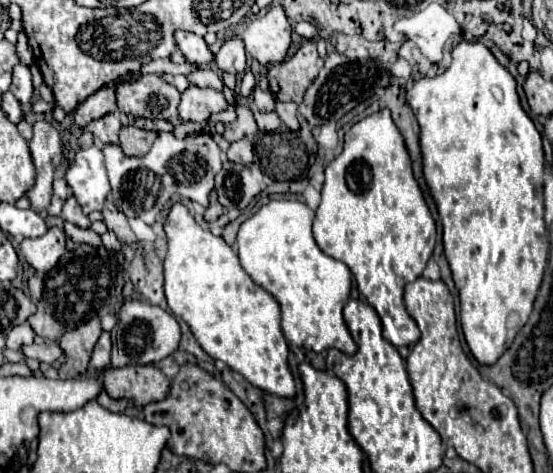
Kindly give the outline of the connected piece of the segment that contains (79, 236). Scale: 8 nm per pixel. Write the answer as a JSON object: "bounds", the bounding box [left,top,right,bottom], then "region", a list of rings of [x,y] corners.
{"bounds":[65,224,101,246],"region":[[[65,224],[65,234],[67,236],[71,236],[73,238],[73,242],[77,242],[77,244],[91,244],[91,246],[99,246],[101,244],[101,238],[99,238],[99,234],[97,232],[93,232],[91,228],[79,228],[79,226],[75,226],[75,224]]]}

